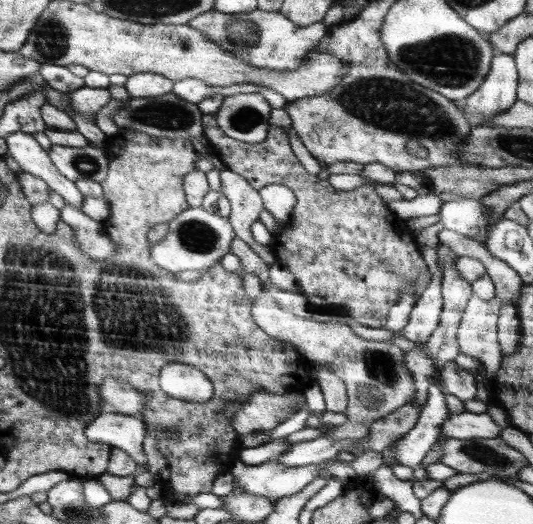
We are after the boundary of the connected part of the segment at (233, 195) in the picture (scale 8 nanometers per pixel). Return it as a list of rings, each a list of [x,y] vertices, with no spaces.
[[[227,168],[220,170],[220,183],[225,198],[230,201],[227,218],[235,235],[248,243],[263,261],[269,264],[277,262],[274,247],[261,245],[252,236],[251,226],[259,220],[259,213],[264,208],[259,193],[241,175]]]

